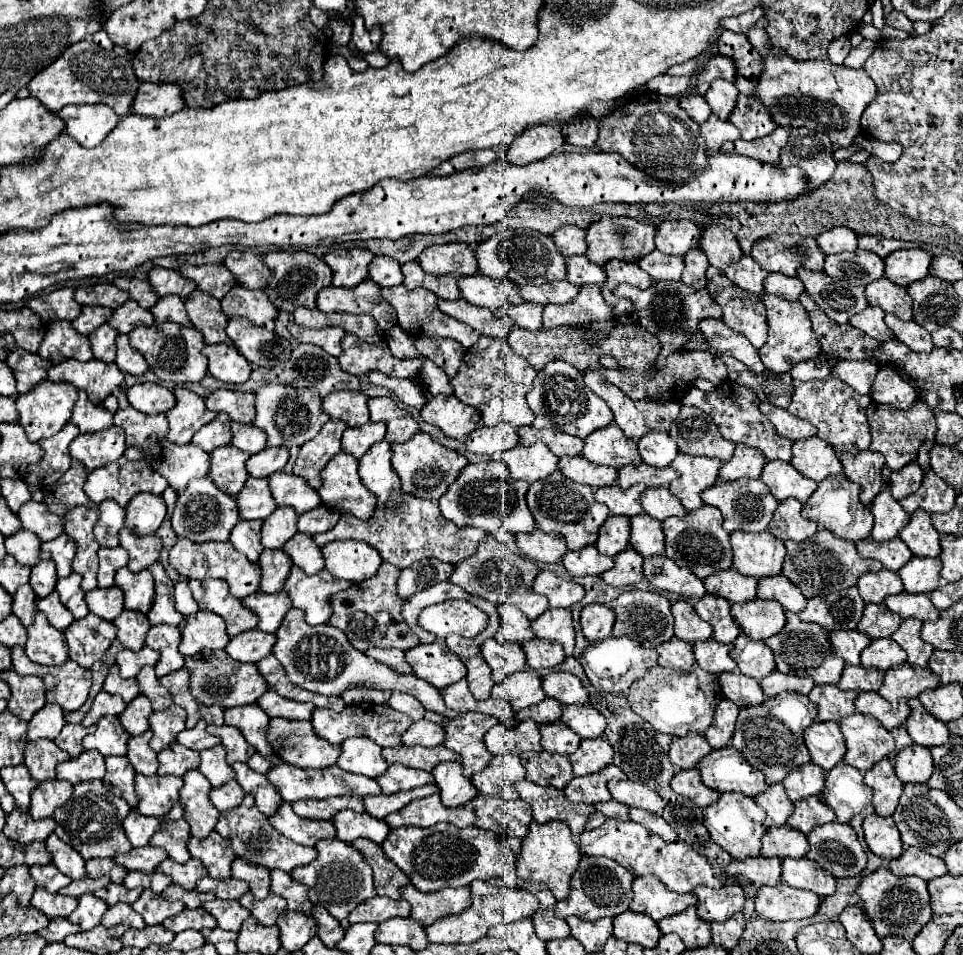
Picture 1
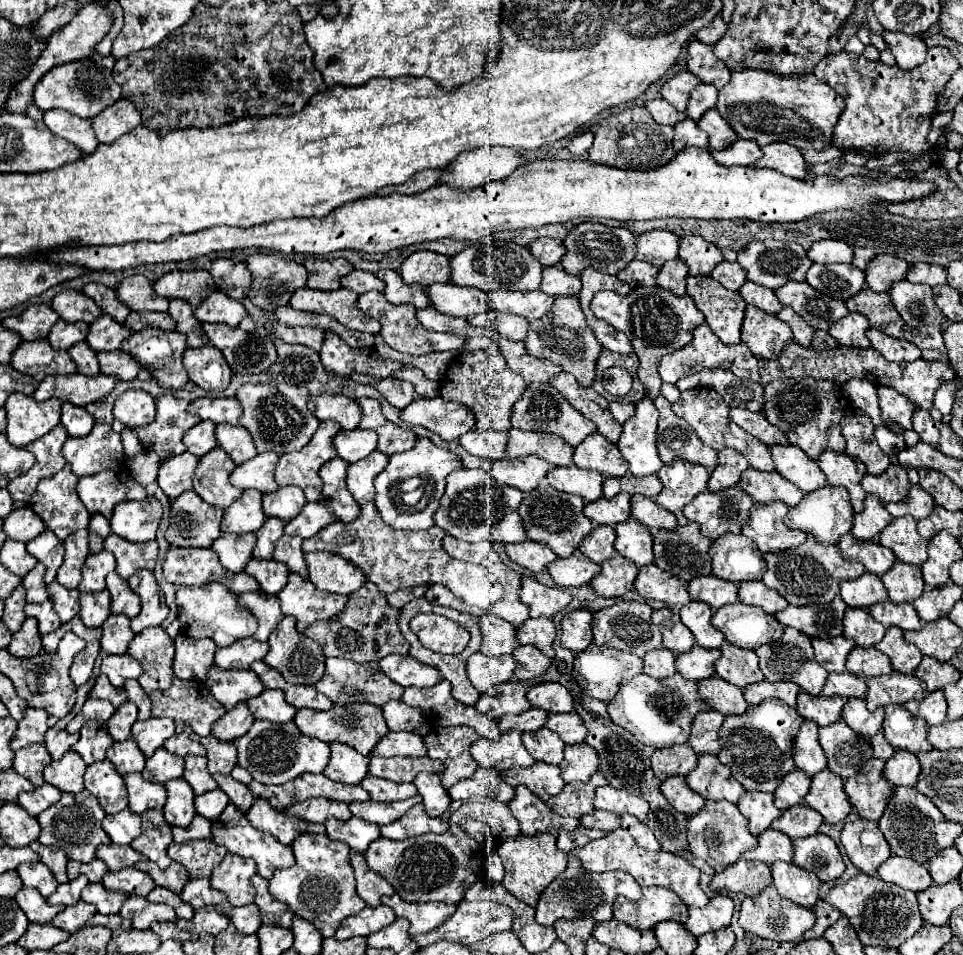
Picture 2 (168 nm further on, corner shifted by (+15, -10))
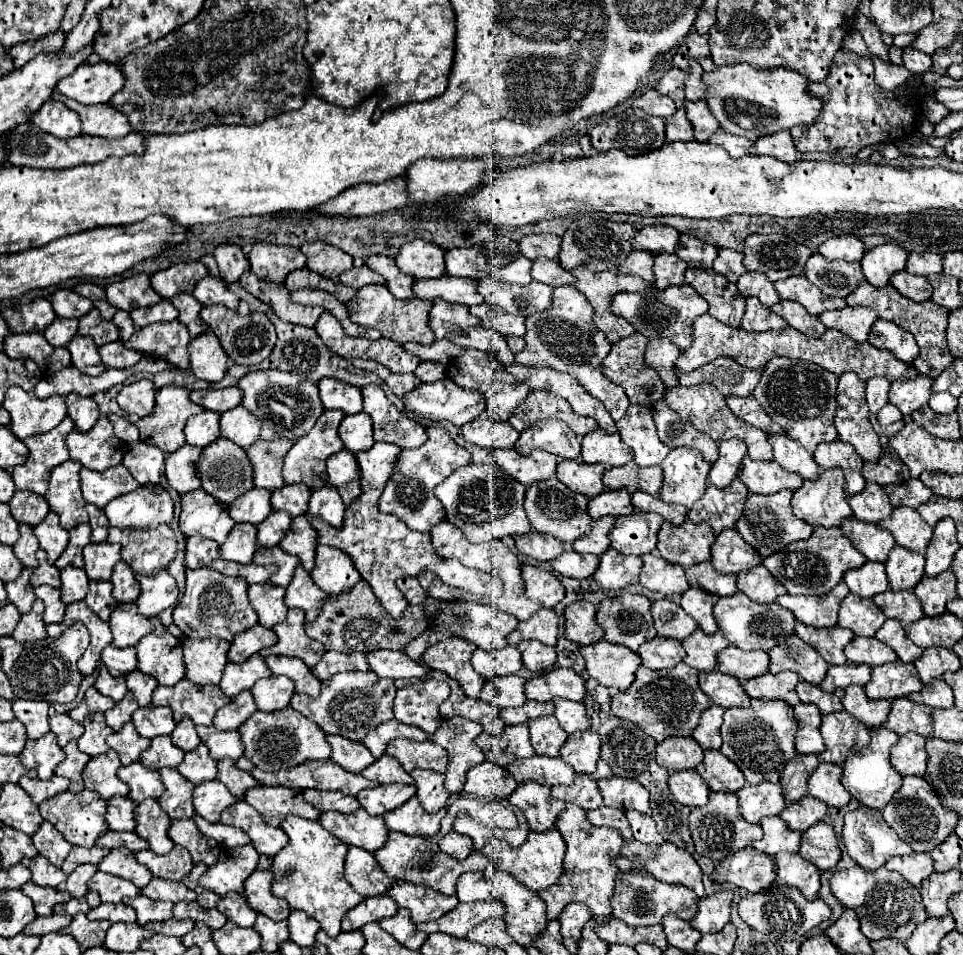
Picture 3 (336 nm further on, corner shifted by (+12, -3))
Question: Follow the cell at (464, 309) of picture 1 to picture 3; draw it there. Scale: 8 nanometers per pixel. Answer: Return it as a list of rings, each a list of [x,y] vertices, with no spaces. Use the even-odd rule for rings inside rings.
[[[435,298],[433,308],[429,312],[429,326],[435,332],[435,338],[441,340],[451,330],[479,326],[479,320],[475,320],[475,316],[469,314],[469,310],[465,306],[459,306],[459,304],[455,306],[441,298]]]

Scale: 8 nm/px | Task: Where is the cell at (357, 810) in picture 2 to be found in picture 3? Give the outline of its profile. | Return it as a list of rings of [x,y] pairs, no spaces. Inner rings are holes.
[[[381,784],[375,788],[361,790],[357,794],[357,800],[369,814],[383,816],[385,812],[403,806],[411,796],[415,796],[415,792],[417,788],[407,784]]]

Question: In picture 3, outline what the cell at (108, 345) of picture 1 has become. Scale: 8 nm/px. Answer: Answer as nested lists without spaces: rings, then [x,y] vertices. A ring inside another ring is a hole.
[[[73,336],[73,340],[67,344],[67,350],[71,352],[71,364],[83,374],[99,376],[105,370],[105,364],[101,362],[99,356],[99,348],[91,338]]]

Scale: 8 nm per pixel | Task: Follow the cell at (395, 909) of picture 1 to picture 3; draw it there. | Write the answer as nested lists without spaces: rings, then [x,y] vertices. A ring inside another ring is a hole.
[[[387,894],[365,898],[361,904],[357,904],[353,910],[345,914],[343,930],[359,930],[363,924],[379,922],[381,918],[395,916],[395,912],[397,912],[397,904]]]

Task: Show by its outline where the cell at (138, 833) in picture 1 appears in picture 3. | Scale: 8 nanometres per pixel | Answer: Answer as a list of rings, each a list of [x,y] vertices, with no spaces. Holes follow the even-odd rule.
[[[113,796],[107,800],[107,824],[109,830],[117,830],[117,832],[131,832],[135,828],[135,804],[125,798],[125,796]]]

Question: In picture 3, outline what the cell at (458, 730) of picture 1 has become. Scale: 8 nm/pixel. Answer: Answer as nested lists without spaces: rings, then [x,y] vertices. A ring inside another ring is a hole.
[[[445,718],[437,728],[437,732],[433,734],[433,742],[443,746],[449,752],[445,788],[451,794],[461,792],[469,768],[485,760],[483,750],[473,742],[481,732],[483,726],[477,722],[463,720],[463,718]]]

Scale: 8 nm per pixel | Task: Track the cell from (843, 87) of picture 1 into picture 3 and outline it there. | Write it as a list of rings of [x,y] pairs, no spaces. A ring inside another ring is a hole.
[[[735,64],[735,66],[719,66],[713,72],[703,74],[703,82],[707,84],[707,104],[711,114],[717,118],[721,128],[729,134],[745,136],[749,140],[757,140],[759,136],[767,136],[773,132],[779,132],[783,128],[793,128],[793,126],[809,126],[815,122],[819,116],[821,100],[811,96],[807,92],[807,80],[799,76],[797,72],[785,70],[785,68],[775,68],[775,70],[755,70],[749,64]]]

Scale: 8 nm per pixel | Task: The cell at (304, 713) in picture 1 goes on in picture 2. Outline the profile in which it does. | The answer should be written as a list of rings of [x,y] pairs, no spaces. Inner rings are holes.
[[[264,689],[256,699],[248,701],[254,719],[264,719],[270,723],[288,723],[294,719],[296,709],[284,701],[280,689]]]

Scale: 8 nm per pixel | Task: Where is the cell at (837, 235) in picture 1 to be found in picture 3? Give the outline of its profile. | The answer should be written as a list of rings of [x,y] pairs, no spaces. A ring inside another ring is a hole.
[[[847,234],[837,236],[819,246],[819,252],[829,260],[847,260],[847,262],[859,262],[865,254],[865,246],[859,238]]]

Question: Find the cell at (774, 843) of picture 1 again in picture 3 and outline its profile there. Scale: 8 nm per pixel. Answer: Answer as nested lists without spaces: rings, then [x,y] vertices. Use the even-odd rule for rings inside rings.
[[[769,816],[761,820],[763,838],[753,844],[753,848],[775,856],[779,852],[799,852],[801,834],[797,830],[787,828],[787,824],[779,816]]]

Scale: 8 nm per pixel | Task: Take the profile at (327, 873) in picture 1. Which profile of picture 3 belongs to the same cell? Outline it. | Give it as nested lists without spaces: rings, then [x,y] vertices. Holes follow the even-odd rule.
[[[287,816],[281,822],[281,828],[289,836],[289,844],[273,856],[273,894],[285,900],[291,910],[303,910],[315,918],[327,936],[337,936],[341,932],[341,920],[345,912],[363,900],[363,896],[357,894],[343,876],[347,846],[341,840],[335,840],[335,836],[331,836],[331,832],[327,832],[317,820]],[[287,870],[291,870],[289,876],[285,876]]]

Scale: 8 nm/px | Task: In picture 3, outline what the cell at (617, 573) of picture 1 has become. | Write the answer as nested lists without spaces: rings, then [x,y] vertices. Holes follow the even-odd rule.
[[[609,548],[599,562],[593,578],[603,590],[623,590],[625,586],[637,582],[641,572],[641,558],[623,556],[621,552]]]

